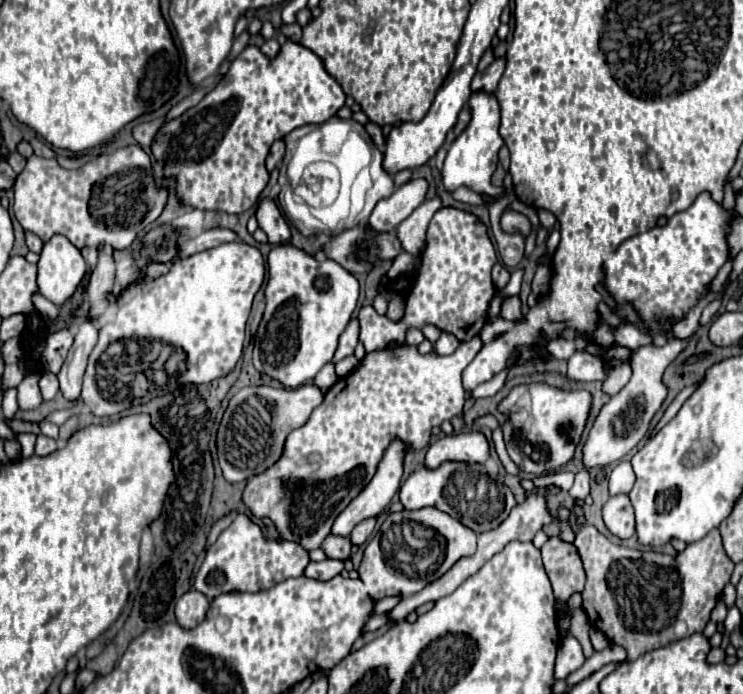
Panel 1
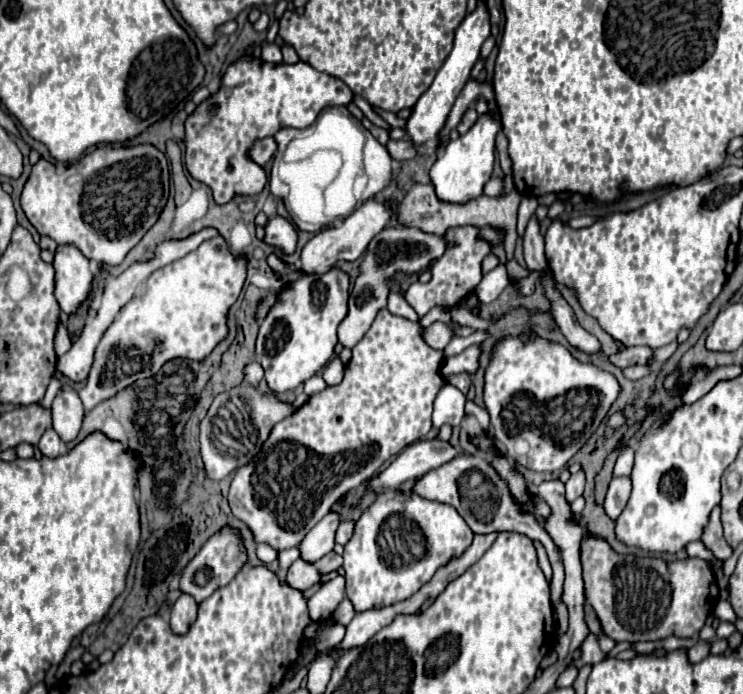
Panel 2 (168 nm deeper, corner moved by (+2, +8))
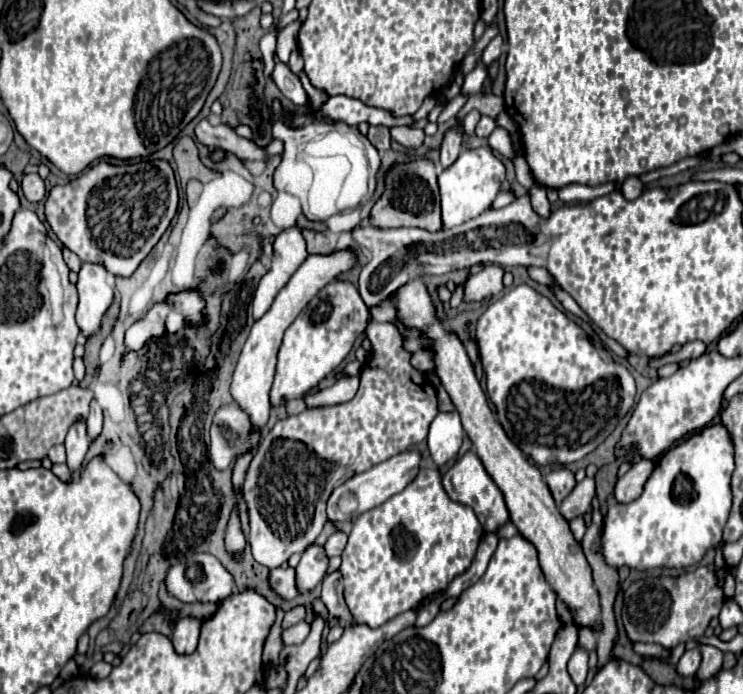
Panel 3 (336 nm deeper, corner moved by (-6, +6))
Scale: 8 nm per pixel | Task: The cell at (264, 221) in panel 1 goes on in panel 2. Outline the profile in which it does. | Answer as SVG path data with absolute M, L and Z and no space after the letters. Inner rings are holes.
M272 216L266 226L264 242L282 254L292 254L296 250L296 228L282 216Z

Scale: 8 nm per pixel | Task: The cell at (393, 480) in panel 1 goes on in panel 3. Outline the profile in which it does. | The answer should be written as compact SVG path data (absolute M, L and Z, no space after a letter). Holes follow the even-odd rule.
M312 544L302 552L302 560L296 566L296 582L300 592L312 590L316 584L322 582L328 570L328 556L324 554L324 546Z

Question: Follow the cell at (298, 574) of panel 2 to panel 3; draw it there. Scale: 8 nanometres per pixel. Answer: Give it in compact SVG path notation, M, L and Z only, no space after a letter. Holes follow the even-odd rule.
M290 566L288 568L274 568L270 572L270 584L284 600L292 600L300 594L300 590L296 588L296 570Z

